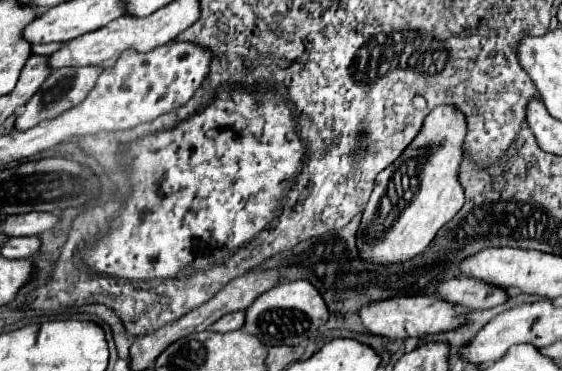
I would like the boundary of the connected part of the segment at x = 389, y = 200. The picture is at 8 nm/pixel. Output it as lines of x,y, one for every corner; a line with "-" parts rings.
438,105
428,113
422,123
422,129
414,137
414,141
404,149
400,159
396,159
390,167
378,173
372,197
364,209
362,223
358,229
358,251
360,257
374,263
400,263
422,253
428,243
434,239
436,231
446,225
464,205
464,187
458,179
458,169
464,155
464,139
466,139
466,115
456,105

